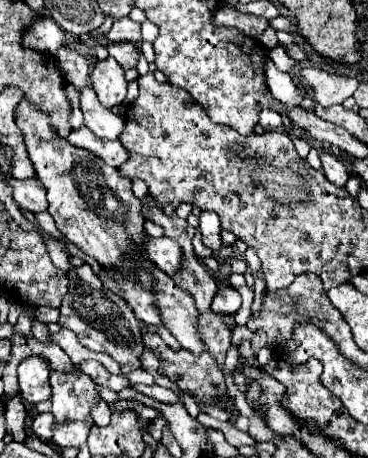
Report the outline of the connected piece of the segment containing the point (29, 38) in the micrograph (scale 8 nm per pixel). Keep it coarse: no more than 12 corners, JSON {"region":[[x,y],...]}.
{"region":[[42,18],[22,34],[22,46],[54,54],[66,32]]}

